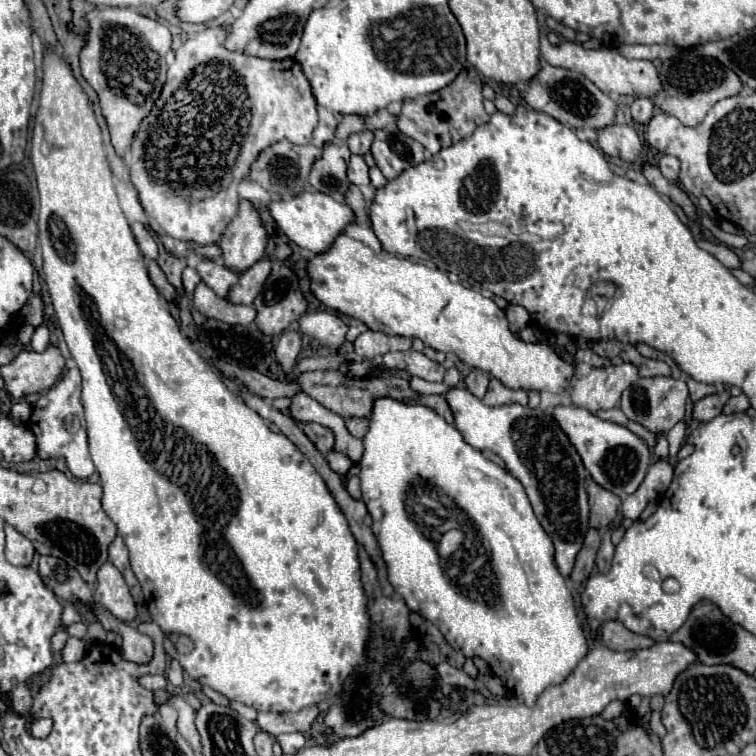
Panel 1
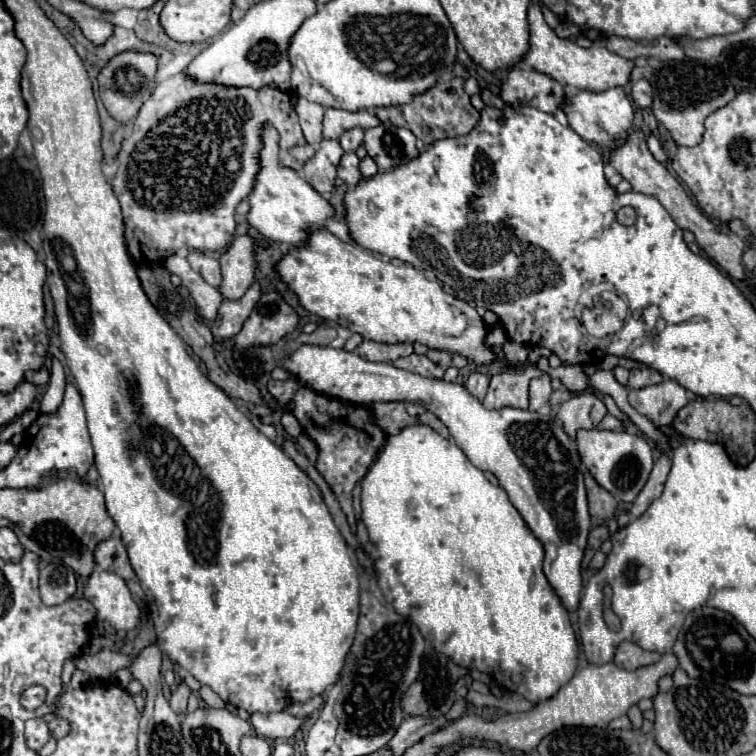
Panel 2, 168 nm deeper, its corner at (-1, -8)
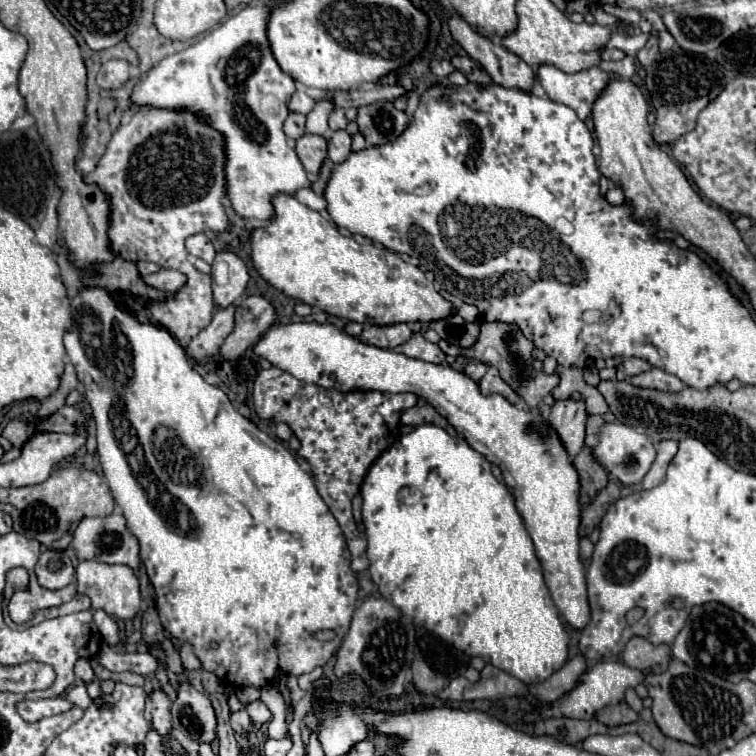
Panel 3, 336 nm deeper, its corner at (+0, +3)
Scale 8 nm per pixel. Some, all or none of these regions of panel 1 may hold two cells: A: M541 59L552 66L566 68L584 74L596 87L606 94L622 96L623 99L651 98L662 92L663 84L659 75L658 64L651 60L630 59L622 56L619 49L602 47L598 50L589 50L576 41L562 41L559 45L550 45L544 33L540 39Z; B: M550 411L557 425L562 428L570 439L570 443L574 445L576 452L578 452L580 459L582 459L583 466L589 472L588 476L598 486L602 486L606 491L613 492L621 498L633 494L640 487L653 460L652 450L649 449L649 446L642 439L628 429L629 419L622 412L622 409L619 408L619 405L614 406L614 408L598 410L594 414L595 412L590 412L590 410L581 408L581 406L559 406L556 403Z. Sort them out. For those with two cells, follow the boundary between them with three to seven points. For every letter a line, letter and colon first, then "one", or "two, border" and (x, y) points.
A: one
B: two, border (596, 415), (611, 421), (626, 426)

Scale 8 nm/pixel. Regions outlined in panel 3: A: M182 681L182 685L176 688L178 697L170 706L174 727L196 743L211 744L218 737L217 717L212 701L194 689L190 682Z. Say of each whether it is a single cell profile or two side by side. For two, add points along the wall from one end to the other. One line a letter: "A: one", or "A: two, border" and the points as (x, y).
A: one

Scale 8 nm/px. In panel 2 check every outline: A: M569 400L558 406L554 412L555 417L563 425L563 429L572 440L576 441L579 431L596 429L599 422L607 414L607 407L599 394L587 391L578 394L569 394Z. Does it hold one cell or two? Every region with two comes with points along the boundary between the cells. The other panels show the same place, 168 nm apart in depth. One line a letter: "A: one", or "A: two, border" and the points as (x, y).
A: one

